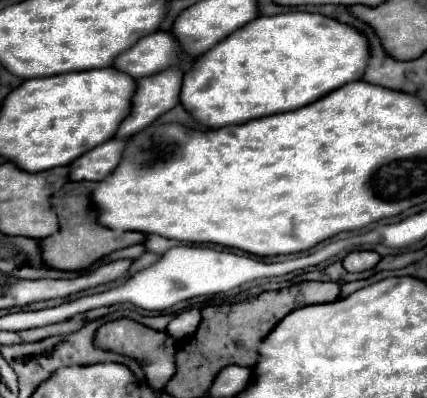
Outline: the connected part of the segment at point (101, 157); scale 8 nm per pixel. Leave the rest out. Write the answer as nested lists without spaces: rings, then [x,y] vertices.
[[[112,138],[96,148],[92,148],[90,152],[82,154],[78,160],[74,160],[70,164],[70,180],[104,180],[106,176],[110,176],[116,166],[122,160],[124,148],[128,146],[130,138]]]

